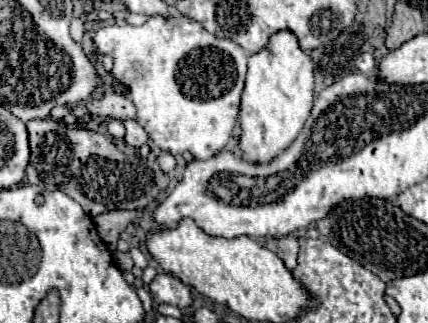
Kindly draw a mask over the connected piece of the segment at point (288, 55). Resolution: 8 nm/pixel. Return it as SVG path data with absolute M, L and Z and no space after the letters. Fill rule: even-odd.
M289 29L273 33L267 47L249 57L245 89L241 93L239 149L243 151L245 161L271 161L295 141L303 129L303 123L309 119L313 107L313 89L313 59L305 49L299 47L297 35Z

